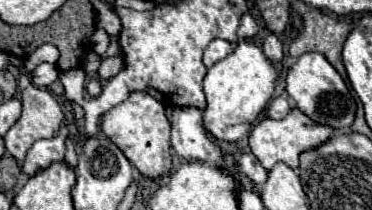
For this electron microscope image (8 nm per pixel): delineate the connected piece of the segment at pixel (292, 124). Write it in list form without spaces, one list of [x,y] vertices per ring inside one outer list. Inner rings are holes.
[[[292,108],[290,114],[284,120],[264,118],[260,124],[256,124],[252,128],[252,132],[250,132],[248,144],[250,144],[252,154],[260,160],[260,164],[266,170],[272,170],[272,166],[276,162],[284,162],[284,164],[288,164],[290,168],[296,170],[298,168],[298,156],[304,150],[318,148],[322,142],[326,142],[330,138],[330,134],[332,134],[332,128],[330,126],[318,126],[306,114],[302,114],[298,108]]]

